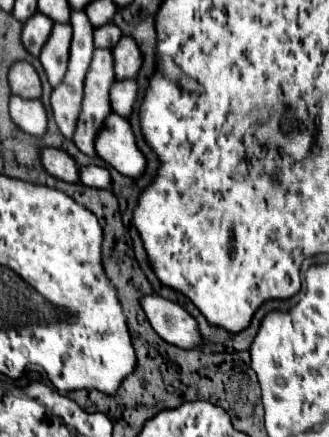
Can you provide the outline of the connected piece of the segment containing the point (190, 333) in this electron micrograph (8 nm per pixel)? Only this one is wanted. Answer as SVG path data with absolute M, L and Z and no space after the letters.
M144 295L140 299L152 329L170 345L182 349L194 349L200 343L196 321L178 305L158 295Z

